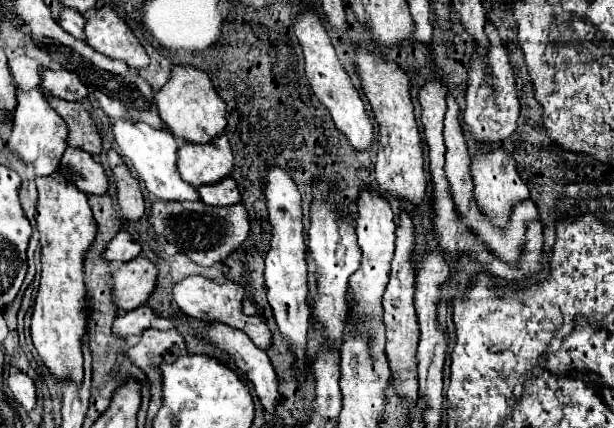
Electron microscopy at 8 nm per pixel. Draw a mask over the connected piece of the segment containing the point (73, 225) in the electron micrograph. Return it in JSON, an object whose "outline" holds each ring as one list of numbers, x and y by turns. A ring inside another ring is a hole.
{"outline":[[62,175,36,179,38,207,36,225,42,245,42,279,32,311,32,343,48,367,50,375,60,381,82,385,82,337,86,333,86,293,82,279,82,251,96,235,96,223,86,195,70,185]]}

